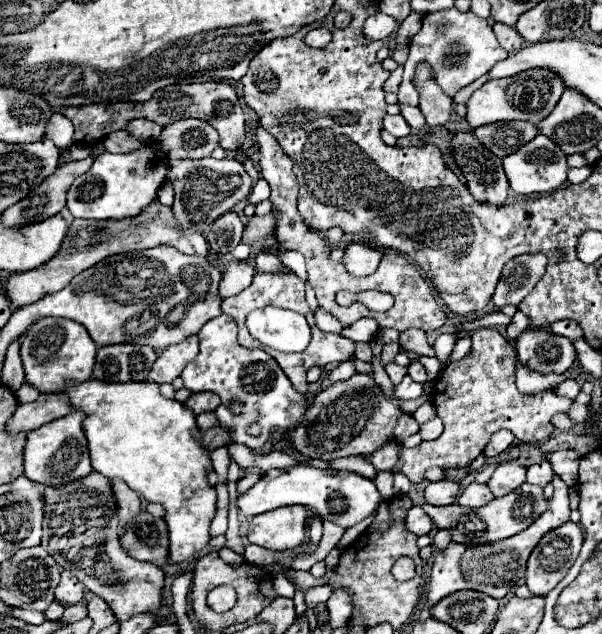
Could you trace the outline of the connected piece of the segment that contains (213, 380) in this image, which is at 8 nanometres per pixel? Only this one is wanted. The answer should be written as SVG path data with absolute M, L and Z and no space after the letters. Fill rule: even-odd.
M221 314L209 320L199 332L199 344L201 348L197 358L185 366L181 378L189 392L211 390L219 394L223 404L215 410L215 416L219 420L219 426L231 432L231 442L259 450L259 446L269 440L273 428L291 430L297 426L297 422L301 422L309 406L307 396L295 392L285 372L265 350L249 350L237 342L237 322L231 316ZM233 398L245 402L245 412L241 416L235 416L229 410L229 400ZM253 422L259 422L263 430L257 438L247 434L247 426Z

